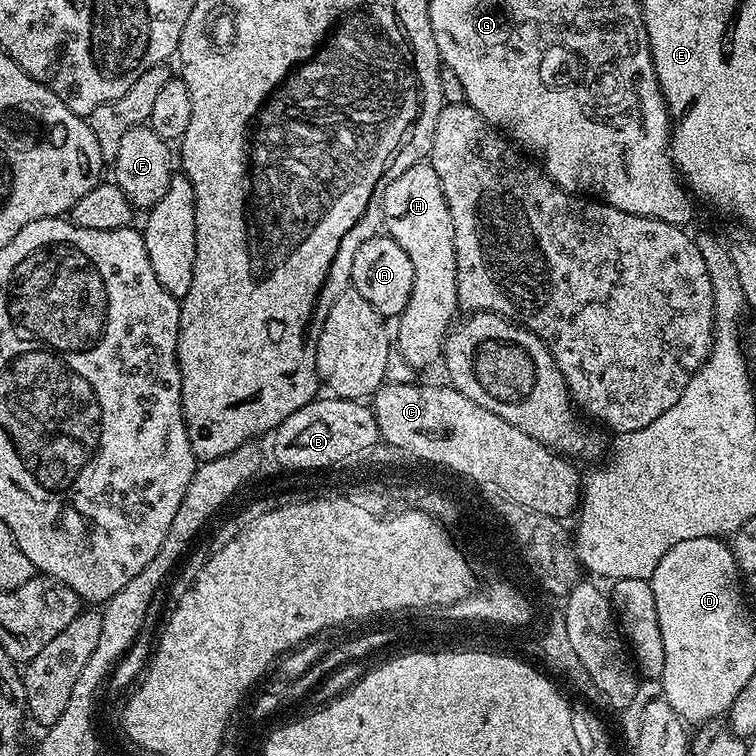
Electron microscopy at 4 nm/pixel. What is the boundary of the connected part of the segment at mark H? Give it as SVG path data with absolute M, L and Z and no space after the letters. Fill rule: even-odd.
M412 162L405 168L408 168L405 172L398 173L392 181L389 179L383 185L384 197L380 204L378 200L378 208L384 213L384 232L394 238L402 250L406 250L414 266L414 290L410 294L410 302L406 302L406 310L399 314L400 325L396 332L394 328L394 344L406 362L417 370L423 370L427 364L441 359L444 340L457 319L454 226L450 222L442 182L438 182L438 174L434 174L431 162Z

